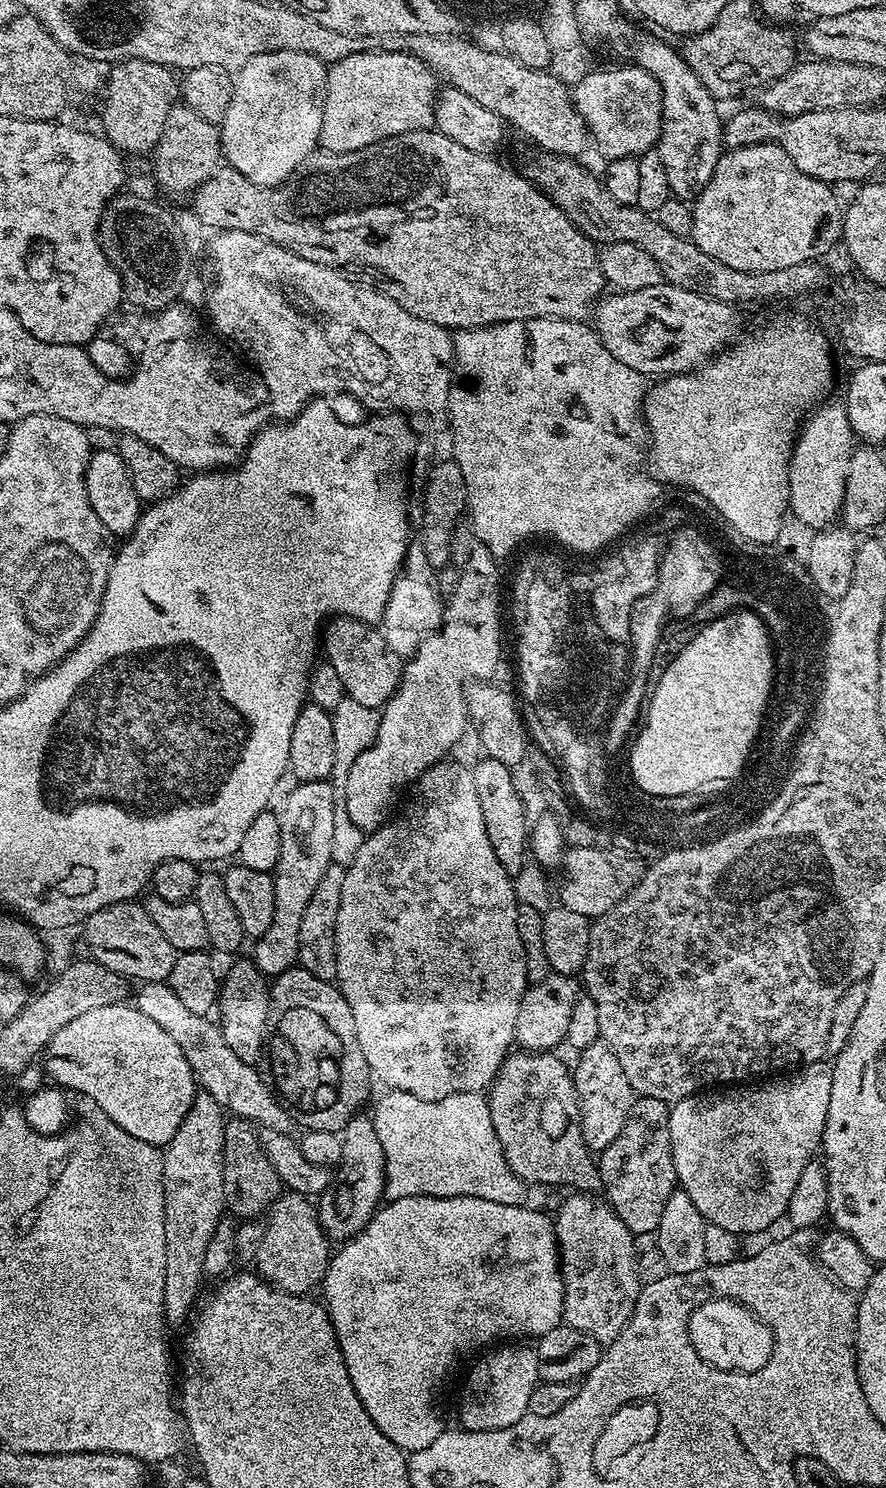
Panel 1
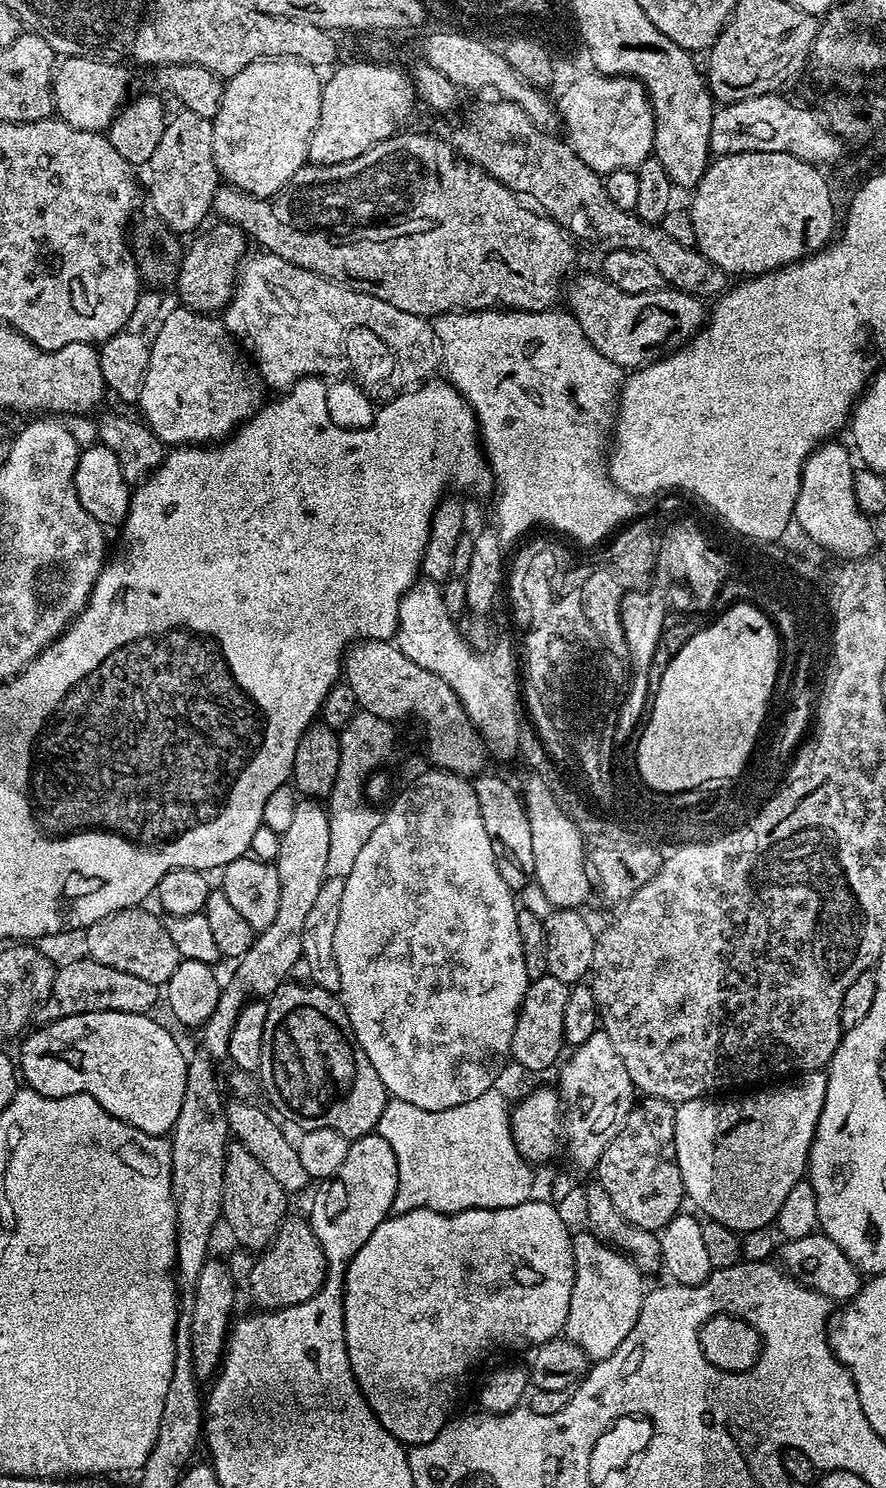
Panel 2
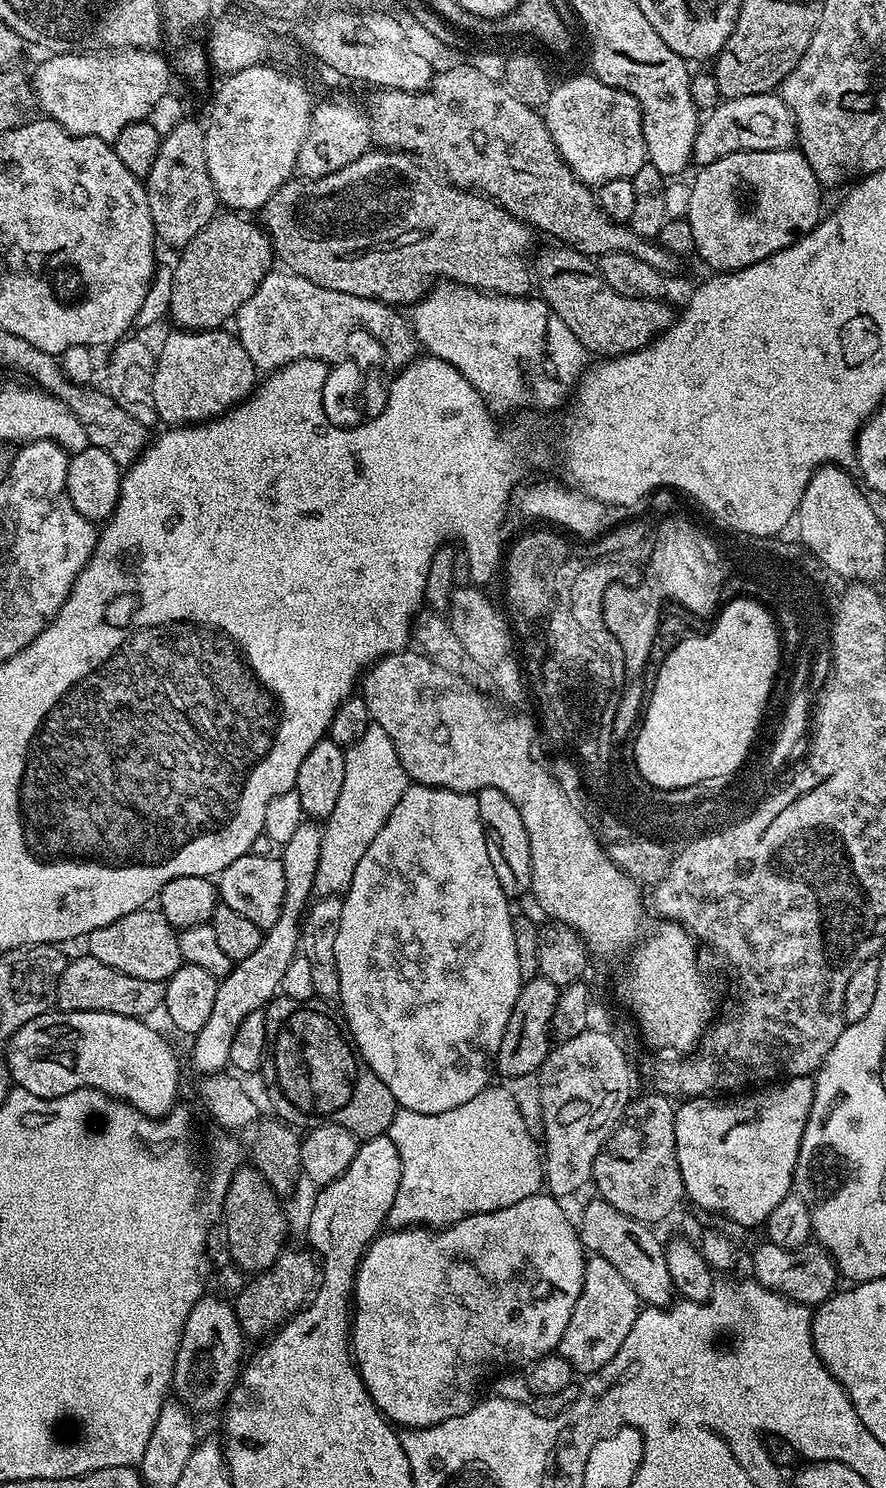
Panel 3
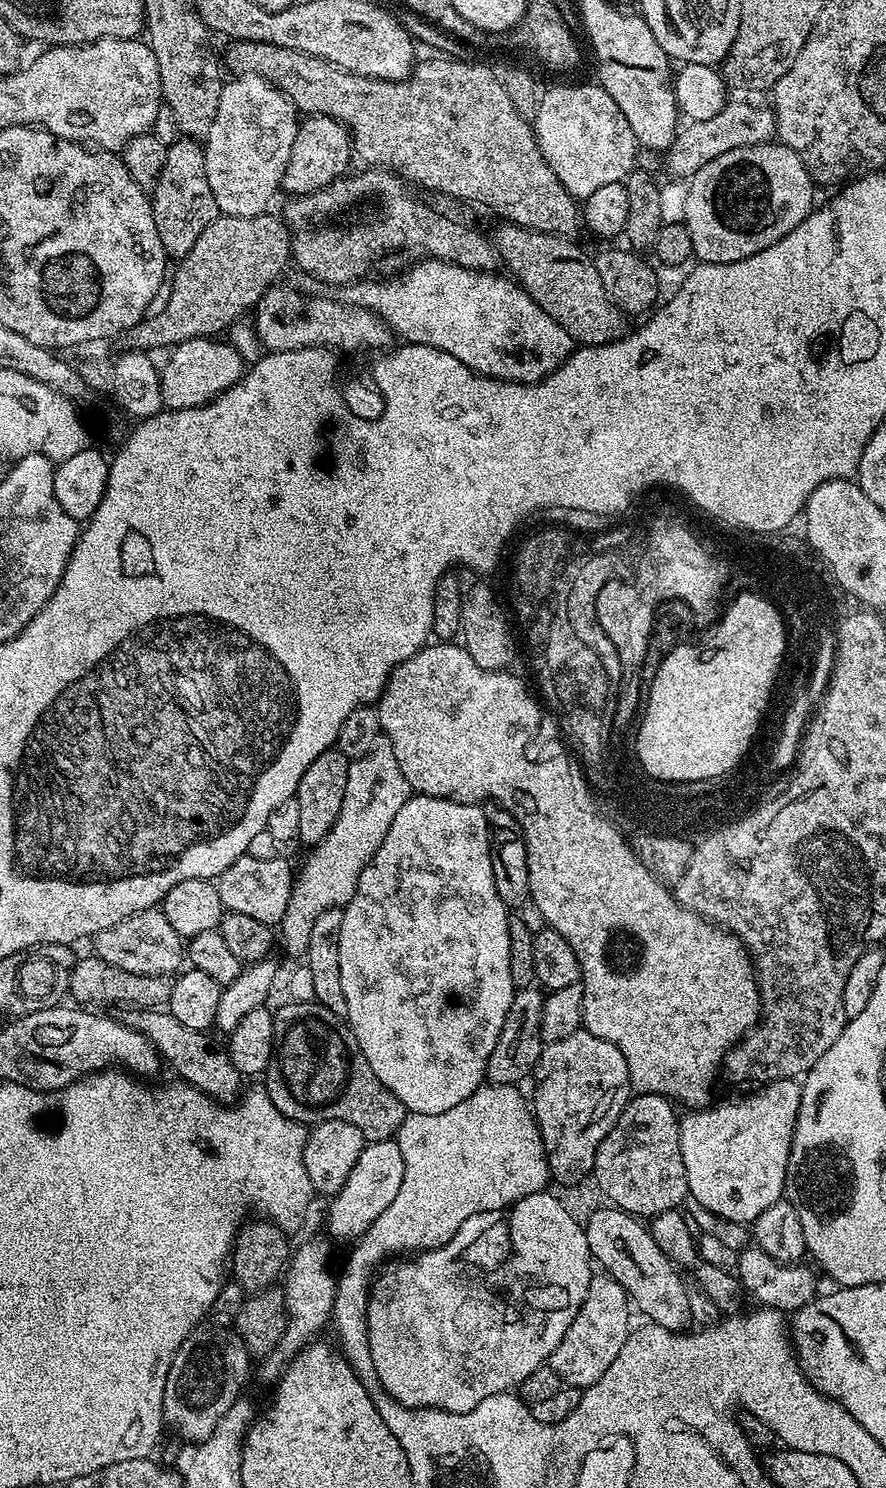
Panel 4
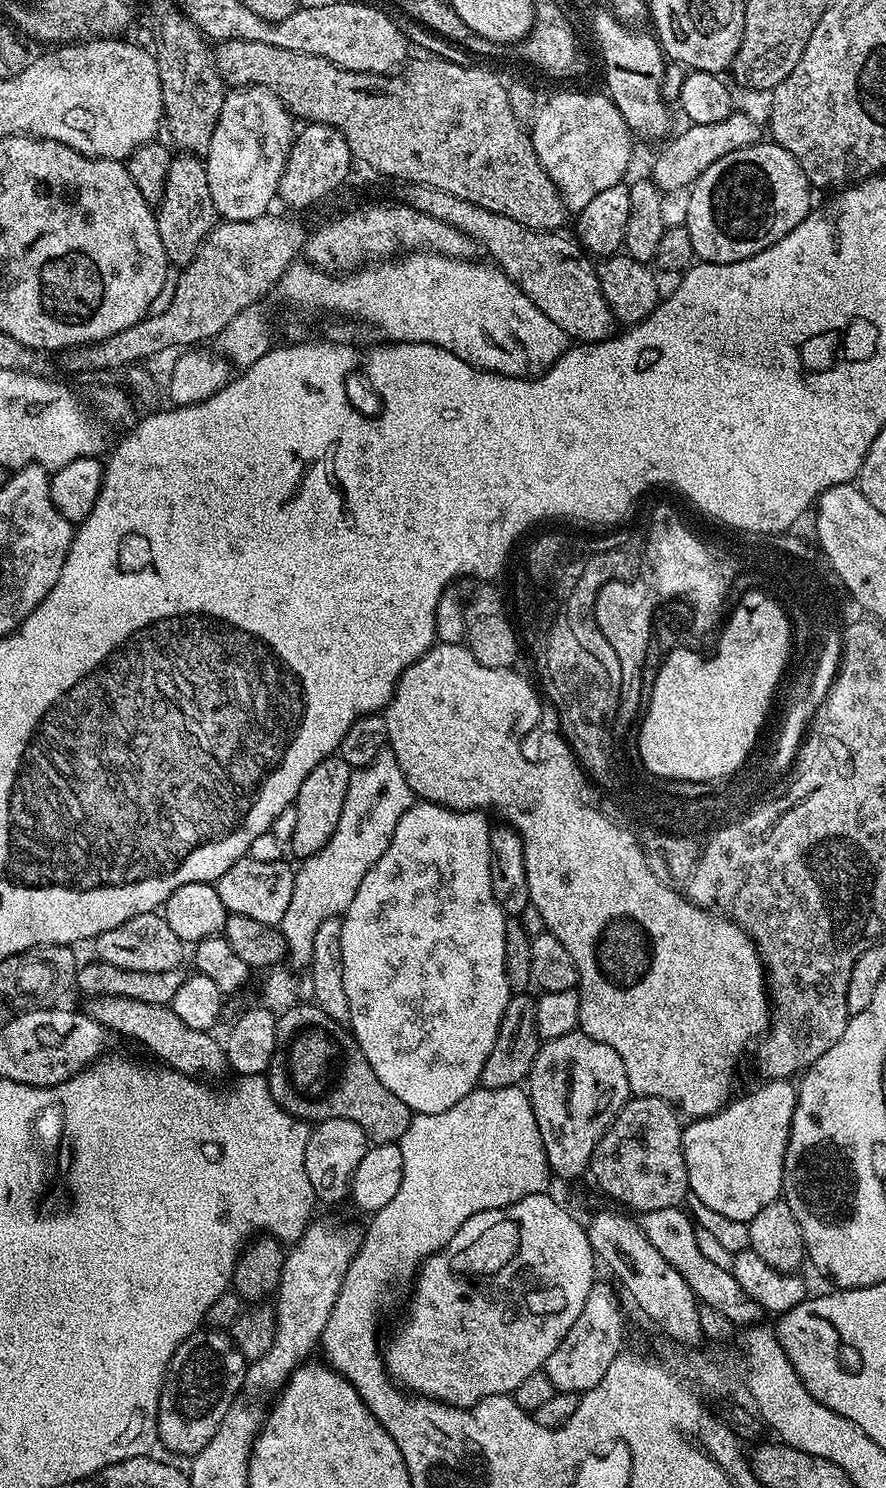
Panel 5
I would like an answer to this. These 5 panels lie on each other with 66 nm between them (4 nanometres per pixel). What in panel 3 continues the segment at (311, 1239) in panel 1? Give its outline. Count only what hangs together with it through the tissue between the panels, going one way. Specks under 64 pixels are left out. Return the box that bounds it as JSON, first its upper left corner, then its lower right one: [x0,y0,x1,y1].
[234,1247,318,1338]

